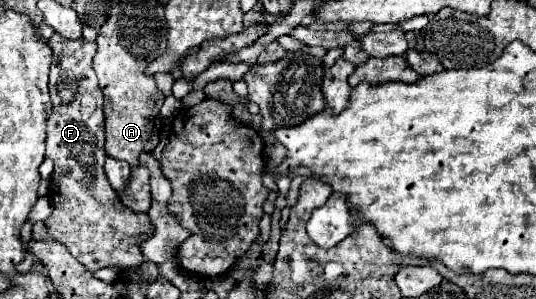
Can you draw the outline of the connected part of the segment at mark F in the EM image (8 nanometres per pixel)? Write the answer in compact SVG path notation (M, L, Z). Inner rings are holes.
M54 34L48 40L54 60L50 66L50 98L54 110L48 118L48 138L46 138L46 156L54 162L54 172L50 180L50 200L52 214L48 220L34 226L36 238L54 238L68 248L68 252L86 268L122 268L122 270L138 270L142 264L142 252L136 246L136 238L150 230L150 220L146 214L136 214L126 208L116 192L112 190L106 174L104 174L104 96L98 86L98 78L92 70L92 58L96 52L94 42L86 42L84 38L66 40L60 34Z

